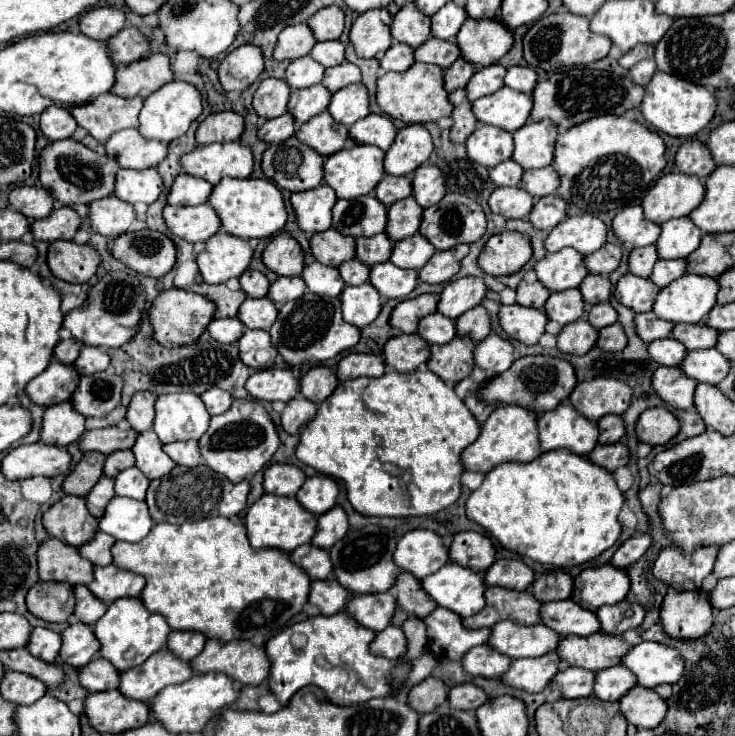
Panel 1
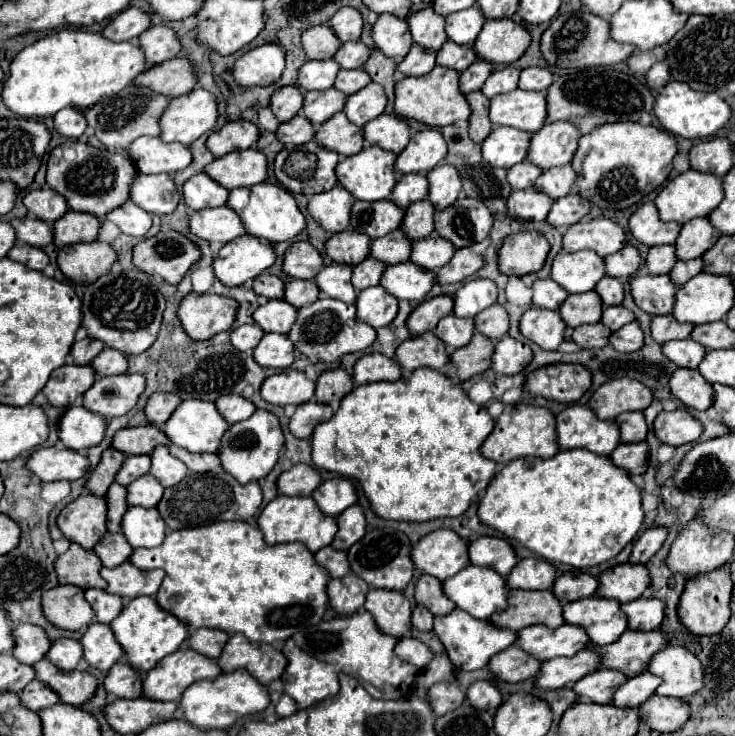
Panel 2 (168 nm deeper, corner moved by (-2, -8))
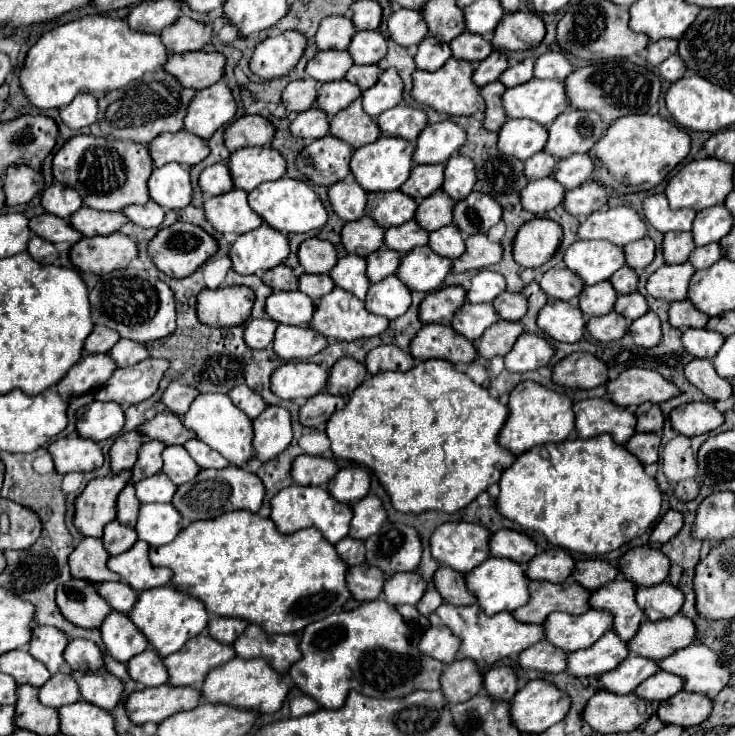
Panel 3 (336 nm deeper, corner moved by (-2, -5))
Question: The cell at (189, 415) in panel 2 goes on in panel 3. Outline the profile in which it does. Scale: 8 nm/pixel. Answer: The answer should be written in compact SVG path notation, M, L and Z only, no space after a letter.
M204 393L198 395L188 413L182 417L182 423L186 429L196 433L196 439L206 443L210 449L222 453L228 461L234 461L236 465L242 465L252 459L252 421L232 405L228 395L218 393Z

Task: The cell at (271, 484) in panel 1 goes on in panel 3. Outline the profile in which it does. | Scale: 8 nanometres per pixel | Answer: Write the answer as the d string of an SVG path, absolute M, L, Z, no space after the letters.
M300 455L294 459L290 475L292 475L294 483L298 483L298 485L322 487L336 475L336 471L338 471L338 467L330 459Z

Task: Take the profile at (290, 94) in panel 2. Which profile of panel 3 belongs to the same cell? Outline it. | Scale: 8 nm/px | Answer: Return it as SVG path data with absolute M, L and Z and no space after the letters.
M312 79L290 81L282 93L282 103L288 111L294 111L294 113L306 111L308 107L314 105L316 89L318 89L318 81L312 81Z

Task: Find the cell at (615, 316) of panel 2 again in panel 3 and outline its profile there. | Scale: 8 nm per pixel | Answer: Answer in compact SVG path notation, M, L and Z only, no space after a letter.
M640 293L618 295L616 305L614 305L614 311L616 311L618 315L622 315L622 317L630 323L630 321L642 317L642 315L648 311L648 305L646 305L644 295L640 295Z

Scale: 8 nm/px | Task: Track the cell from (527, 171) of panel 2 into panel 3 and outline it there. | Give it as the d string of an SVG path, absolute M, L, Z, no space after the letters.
M544 151L532 155L526 163L524 163L524 175L528 181L534 181L534 179L542 179L542 177L548 177L554 169L554 163L556 159Z

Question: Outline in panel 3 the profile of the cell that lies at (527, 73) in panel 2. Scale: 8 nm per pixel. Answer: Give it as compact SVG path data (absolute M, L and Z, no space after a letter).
M544 53L534 63L534 77L538 79L558 79L562 81L568 73L572 73L570 61L564 57L564 53Z

